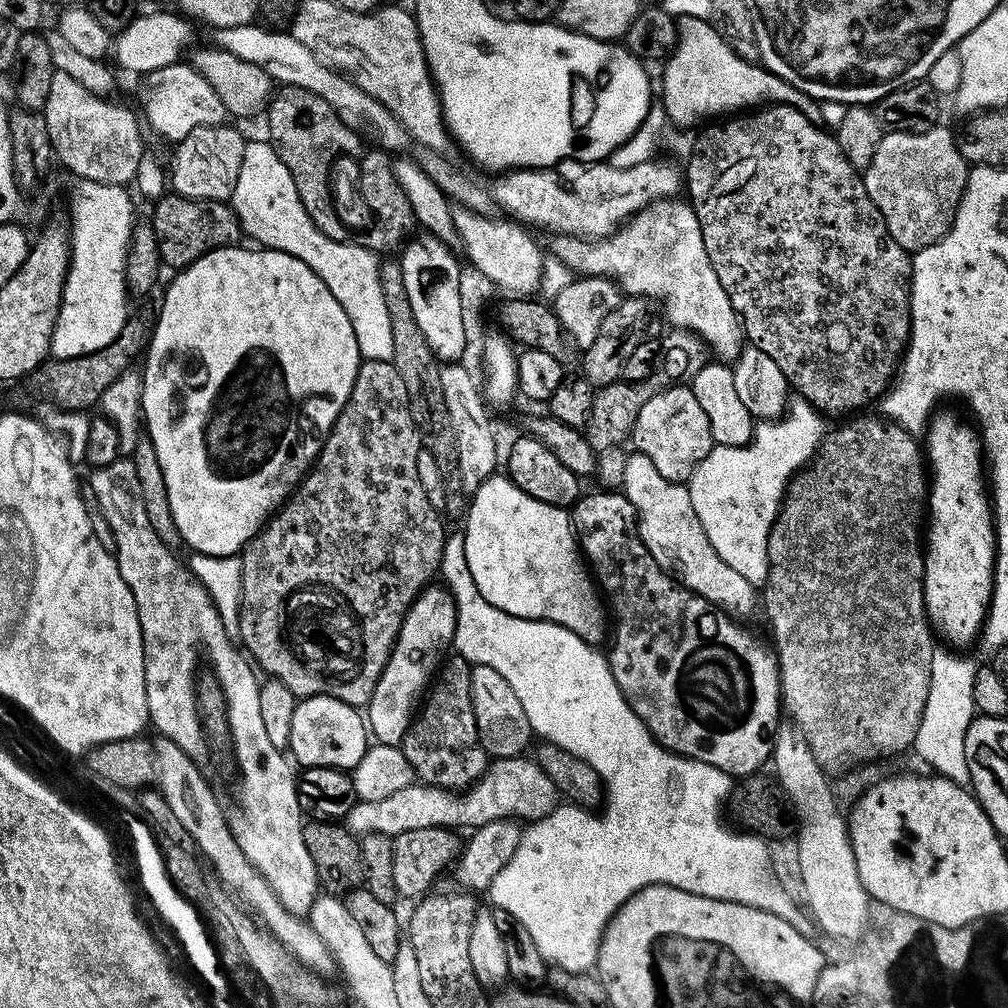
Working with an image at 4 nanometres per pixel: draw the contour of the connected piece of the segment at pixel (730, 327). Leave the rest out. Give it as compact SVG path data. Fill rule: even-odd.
M687 199L656 200L629 220L625 220L610 236L581 238L556 234L551 239L551 255L568 265L573 273L580 276L606 276L609 280L615 280L628 296L655 298L662 305L663 319L667 323L669 320L673 329L685 328L695 336L701 336L709 349L715 355L716 352L720 355L717 357L721 361L735 361L745 347L746 337L742 321L732 308L730 298L726 298L726 290L722 290L722 282L718 282L718 274L714 274L710 258L706 258L706 242L702 242L700 223Z

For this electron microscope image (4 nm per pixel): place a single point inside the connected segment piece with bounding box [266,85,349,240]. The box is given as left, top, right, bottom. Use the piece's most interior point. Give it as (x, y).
(307, 133)

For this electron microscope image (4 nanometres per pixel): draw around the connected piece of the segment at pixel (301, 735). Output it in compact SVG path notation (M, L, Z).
M306 696L297 703L288 743L297 765L300 763L305 769L352 770L369 747L365 717L346 702L329 696Z

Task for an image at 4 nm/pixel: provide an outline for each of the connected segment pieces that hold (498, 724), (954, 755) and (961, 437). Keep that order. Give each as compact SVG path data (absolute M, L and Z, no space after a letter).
M481 664L472 665L470 698L474 706L474 722L478 726L480 745L487 750L489 757L501 760L511 756L522 756L529 751L534 740L530 718L526 718L526 710L522 710L518 694L514 694L510 682L506 682L506 678L498 674L498 670Z
M933 651L930 694L926 698L922 726L918 726L914 745L914 752L932 767L929 769L933 773L945 776L963 788L968 788L972 782L966 766L966 730L974 719L974 674L977 667L977 661L967 660L964 656Z
M937 411L926 429L926 464L932 467L932 488L926 492L926 551L924 554L924 601L929 621L952 644L968 644L981 635L992 602L996 570L996 529L986 482L978 482L978 472L986 472L982 441L971 423L963 424L952 412Z

